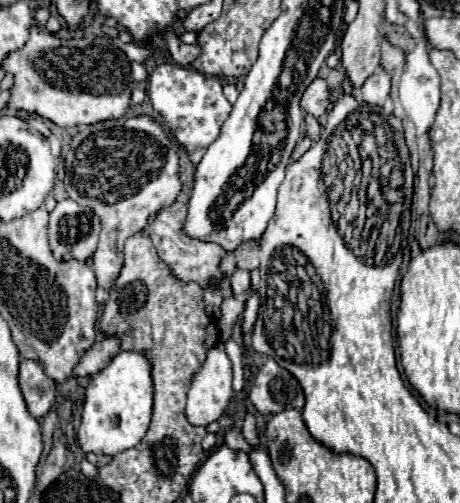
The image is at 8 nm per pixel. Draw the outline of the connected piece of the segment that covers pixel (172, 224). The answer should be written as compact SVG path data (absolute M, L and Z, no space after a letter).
M176 201L170 207L162 209L148 227L150 239L158 251L158 257L170 267L170 271L174 273L174 277L178 281L182 281L182 283L194 281L202 289L218 287L224 281L224 273L220 271L220 263L226 257L226 249L222 249L220 245L208 243L208 241L194 241L194 237L186 237L186 233L182 233L182 225L186 223L186 205L188 203Z

